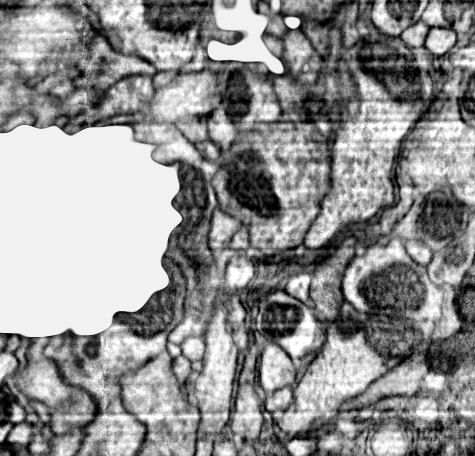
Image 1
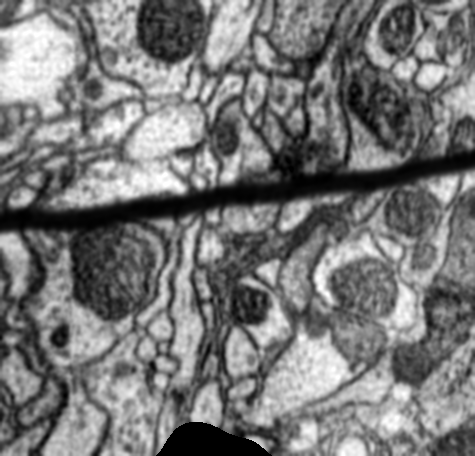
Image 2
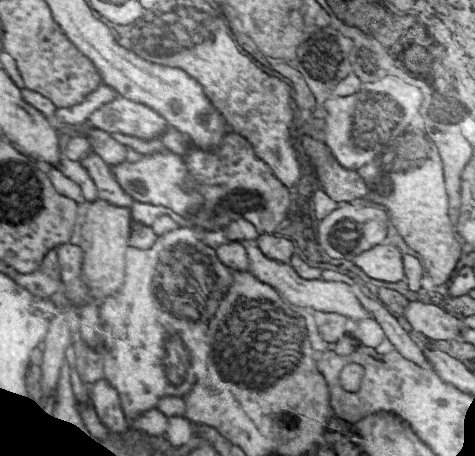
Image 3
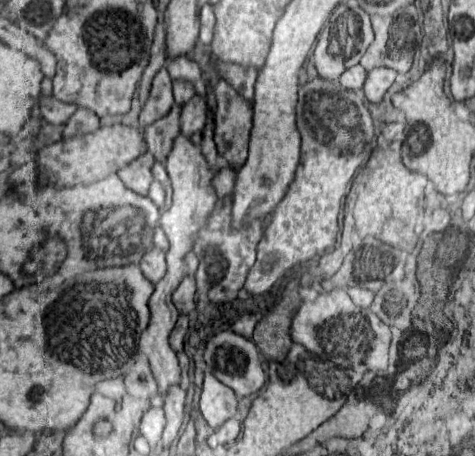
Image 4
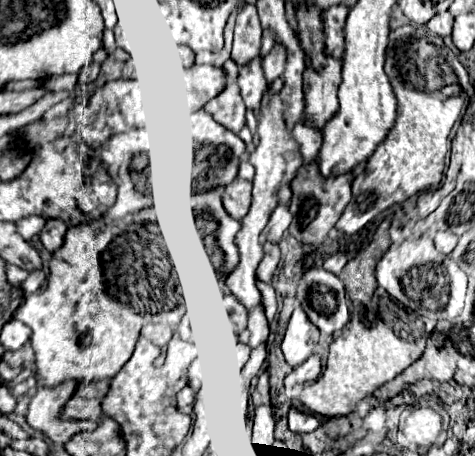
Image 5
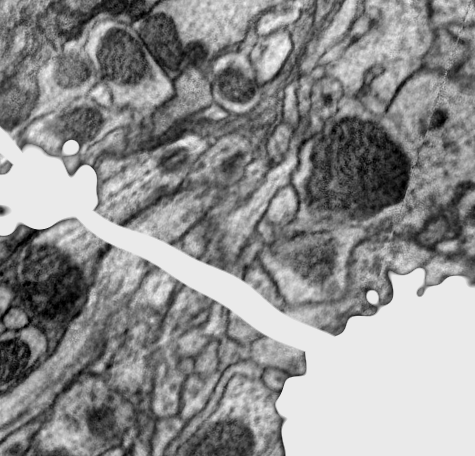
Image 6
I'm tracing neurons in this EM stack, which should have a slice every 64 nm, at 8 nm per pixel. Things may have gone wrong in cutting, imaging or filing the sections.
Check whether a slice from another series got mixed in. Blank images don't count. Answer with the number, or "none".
none

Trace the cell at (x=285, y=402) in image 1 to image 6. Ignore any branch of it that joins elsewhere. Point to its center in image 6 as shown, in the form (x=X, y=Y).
(x=268, y=22)

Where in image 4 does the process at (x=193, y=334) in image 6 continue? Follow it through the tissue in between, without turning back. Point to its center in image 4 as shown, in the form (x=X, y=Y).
(x=193, y=122)

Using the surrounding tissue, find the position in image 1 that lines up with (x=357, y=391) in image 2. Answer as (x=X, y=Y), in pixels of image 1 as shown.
(x=391, y=384)

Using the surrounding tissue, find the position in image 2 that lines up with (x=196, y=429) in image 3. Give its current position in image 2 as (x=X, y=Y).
(x=15, y=243)

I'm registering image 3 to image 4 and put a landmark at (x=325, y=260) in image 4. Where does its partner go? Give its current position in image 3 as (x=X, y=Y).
(x=300, y=103)

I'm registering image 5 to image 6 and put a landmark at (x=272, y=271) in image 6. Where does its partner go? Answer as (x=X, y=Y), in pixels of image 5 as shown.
(x=223, y=133)

